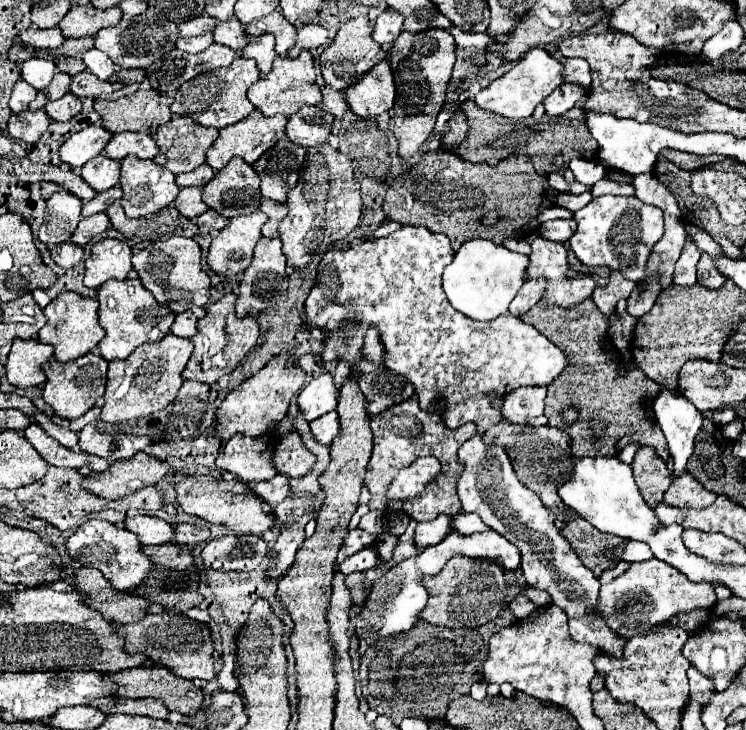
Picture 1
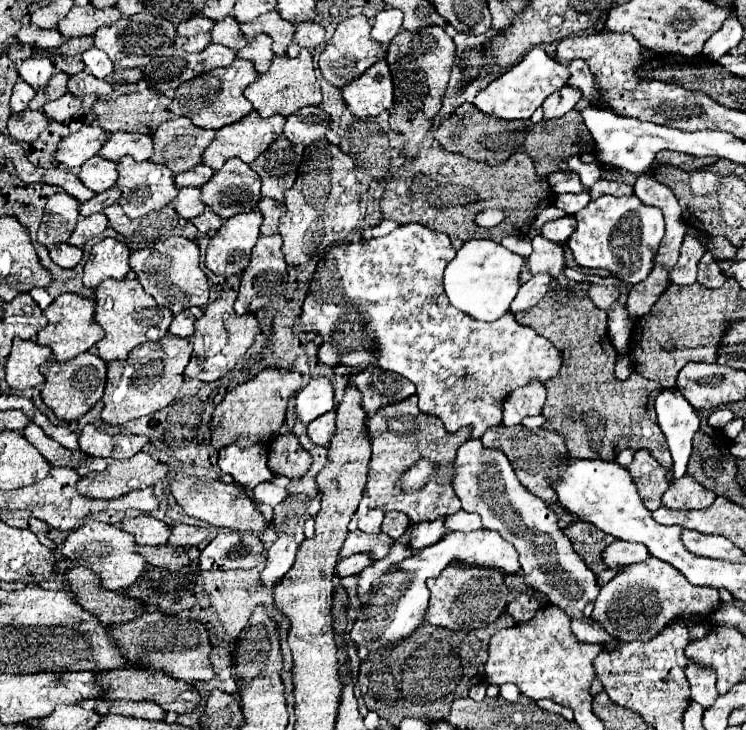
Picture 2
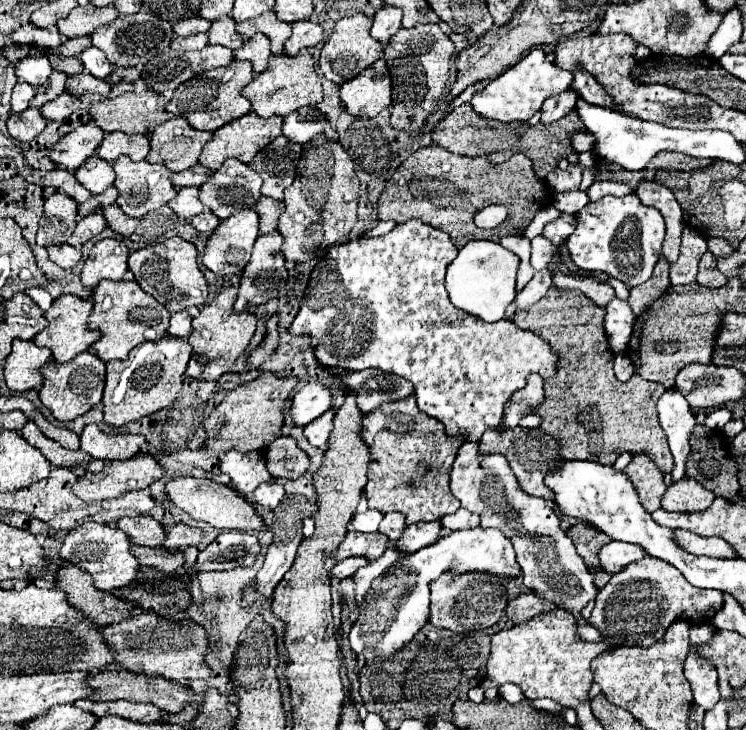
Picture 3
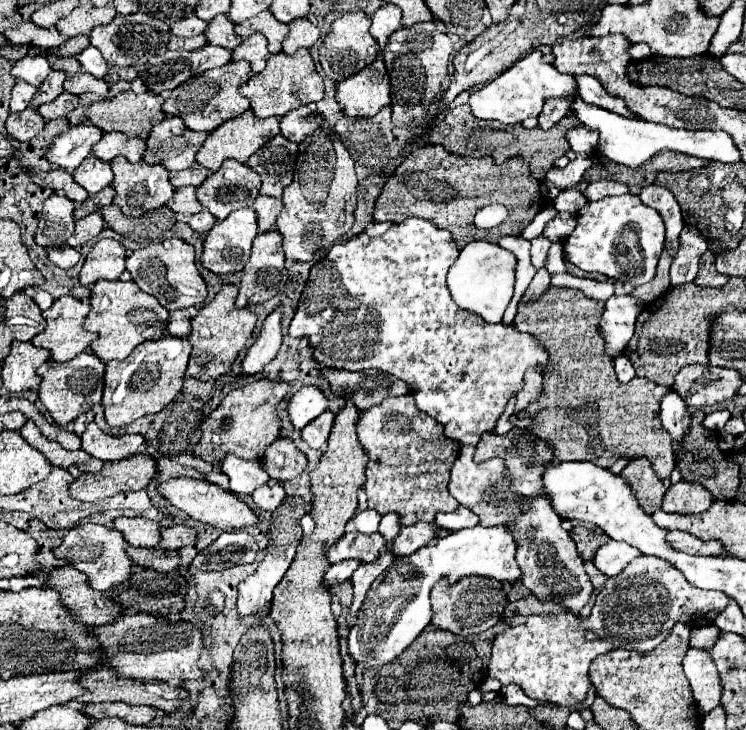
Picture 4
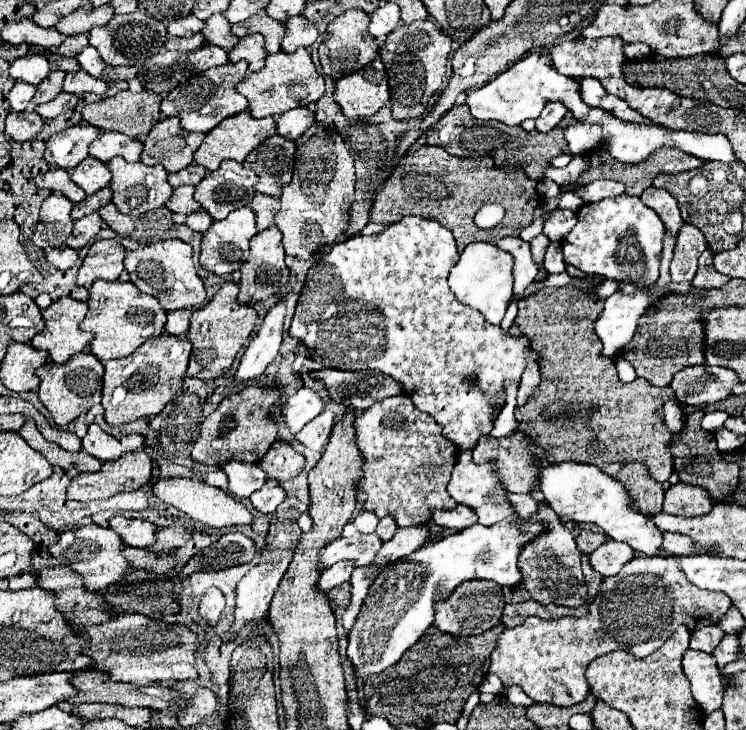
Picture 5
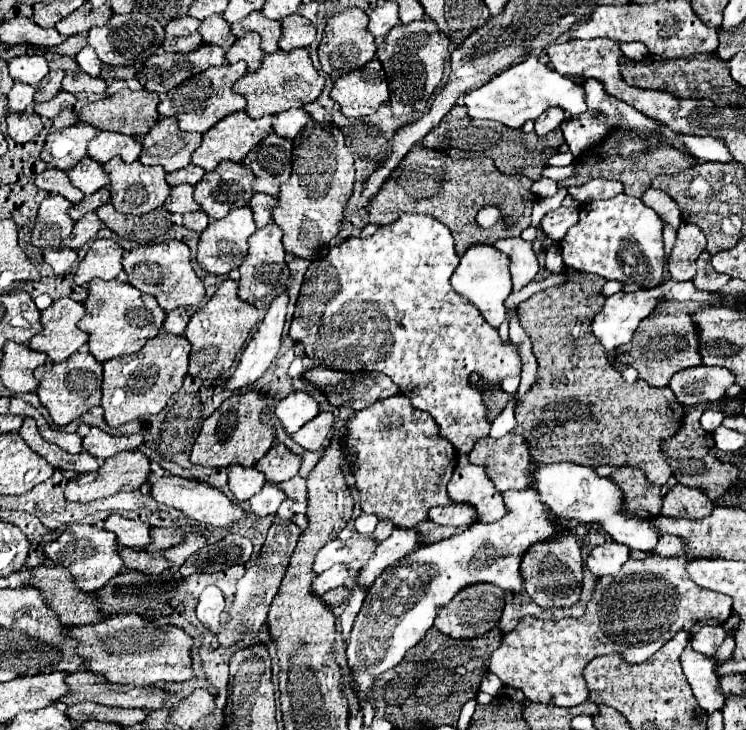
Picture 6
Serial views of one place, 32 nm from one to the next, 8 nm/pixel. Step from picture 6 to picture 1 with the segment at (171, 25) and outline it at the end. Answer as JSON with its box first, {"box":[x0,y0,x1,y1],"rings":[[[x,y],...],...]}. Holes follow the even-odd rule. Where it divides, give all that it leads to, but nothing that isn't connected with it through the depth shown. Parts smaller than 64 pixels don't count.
{"box":[178,16,218,36],"rings":[[[196,16],[196,18],[190,18],[182,24],[178,24],[178,30],[180,30],[180,36],[200,36],[204,32],[212,32],[212,28],[216,26],[218,20],[212,20],[210,16]]]}

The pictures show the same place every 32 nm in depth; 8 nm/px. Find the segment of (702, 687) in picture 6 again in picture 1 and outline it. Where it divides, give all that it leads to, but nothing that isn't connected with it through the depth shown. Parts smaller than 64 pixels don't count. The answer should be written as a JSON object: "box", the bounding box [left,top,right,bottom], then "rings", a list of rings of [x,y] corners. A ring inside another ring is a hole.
{"box":[688,666,714,706],"rings":[[[694,666],[688,668],[688,680],[690,680],[690,696],[694,700],[698,700],[702,706],[708,704],[708,698],[714,694],[714,682],[712,676],[702,674],[700,670],[696,670]]]}

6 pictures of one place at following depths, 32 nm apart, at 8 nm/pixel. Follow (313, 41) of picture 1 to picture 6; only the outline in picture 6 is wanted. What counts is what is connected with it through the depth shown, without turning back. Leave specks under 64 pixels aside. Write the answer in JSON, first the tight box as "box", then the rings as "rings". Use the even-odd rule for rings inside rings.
{"box":[278,14,316,50],"rings":[[[290,14],[282,18],[282,36],[278,40],[278,46],[282,50],[294,50],[294,48],[306,48],[316,38],[316,26],[302,18],[300,14]]]}

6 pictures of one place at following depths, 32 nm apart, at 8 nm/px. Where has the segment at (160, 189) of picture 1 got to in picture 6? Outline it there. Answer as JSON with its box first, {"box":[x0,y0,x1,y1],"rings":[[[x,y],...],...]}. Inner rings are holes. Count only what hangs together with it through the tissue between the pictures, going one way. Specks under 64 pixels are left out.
{"box":[102,158,170,214],"rings":[[[112,158],[102,168],[110,178],[110,192],[112,192],[110,202],[116,208],[116,212],[122,212],[122,214],[146,214],[146,212],[150,212],[154,208],[160,208],[164,204],[164,200],[168,198],[170,186],[166,184],[166,180],[164,180],[166,172],[160,166],[144,166],[138,160],[132,162],[132,164],[126,164],[120,158]]]}

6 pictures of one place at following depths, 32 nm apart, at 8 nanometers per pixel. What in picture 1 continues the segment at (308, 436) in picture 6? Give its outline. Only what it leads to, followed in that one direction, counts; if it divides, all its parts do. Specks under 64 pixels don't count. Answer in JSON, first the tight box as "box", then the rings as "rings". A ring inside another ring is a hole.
{"box":[310,412,338,444],"rings":[[[328,412],[328,414],[312,420],[310,432],[312,432],[316,442],[330,444],[332,436],[336,436],[336,432],[338,432],[338,414],[336,412]]]}

